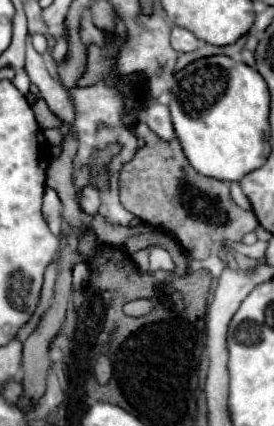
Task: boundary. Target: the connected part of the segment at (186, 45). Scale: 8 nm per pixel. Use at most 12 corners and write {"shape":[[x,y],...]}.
{"shape":[[180,26],[172,28],[170,42],[178,52],[198,48],[198,38]]}

